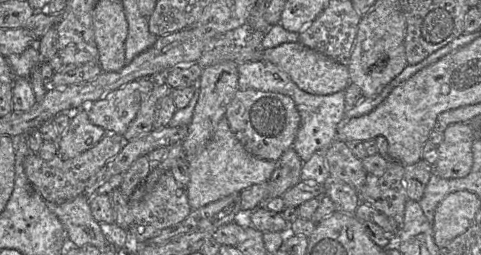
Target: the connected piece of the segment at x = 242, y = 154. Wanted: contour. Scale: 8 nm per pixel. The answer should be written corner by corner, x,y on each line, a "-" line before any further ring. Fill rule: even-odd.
224,116
199,154
189,159
188,202
199,209
232,193
241,192
254,184
268,182
275,162
257,158
250,154
236,138

